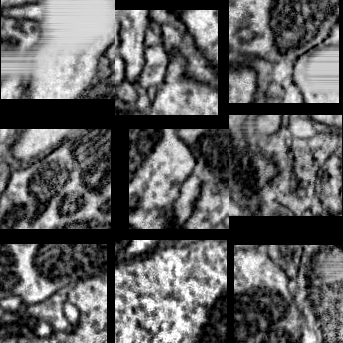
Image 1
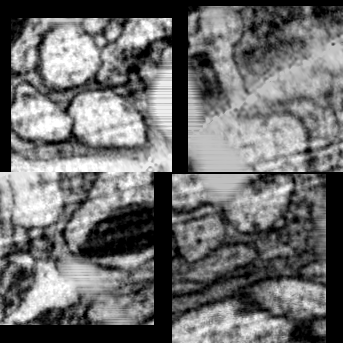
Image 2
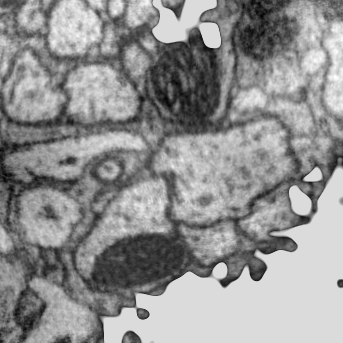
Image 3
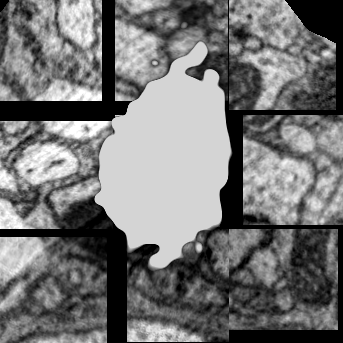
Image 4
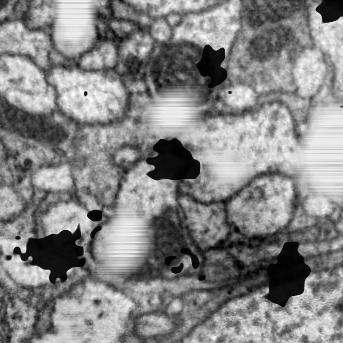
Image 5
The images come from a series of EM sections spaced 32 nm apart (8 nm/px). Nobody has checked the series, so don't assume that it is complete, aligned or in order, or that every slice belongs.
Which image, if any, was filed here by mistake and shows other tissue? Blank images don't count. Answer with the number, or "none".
1

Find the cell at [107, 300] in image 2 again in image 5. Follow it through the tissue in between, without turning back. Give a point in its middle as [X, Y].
[150, 326]

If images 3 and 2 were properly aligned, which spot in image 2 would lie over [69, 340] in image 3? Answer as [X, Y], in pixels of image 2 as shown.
[60, 311]

